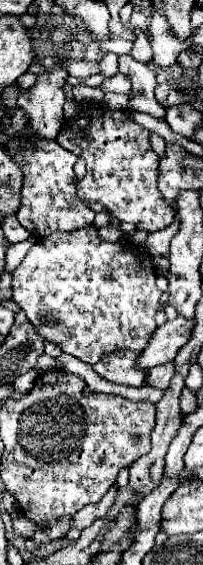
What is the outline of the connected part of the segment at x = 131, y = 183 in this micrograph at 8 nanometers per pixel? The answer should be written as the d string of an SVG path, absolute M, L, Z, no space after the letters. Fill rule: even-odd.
M83 105L59 131L57 143L83 157L87 163L87 173L77 183L77 197L83 203L97 201L119 221L133 223L137 229L145 229L149 233L171 225L175 211L157 191L159 157L149 145L149 131L135 123L125 111Z

